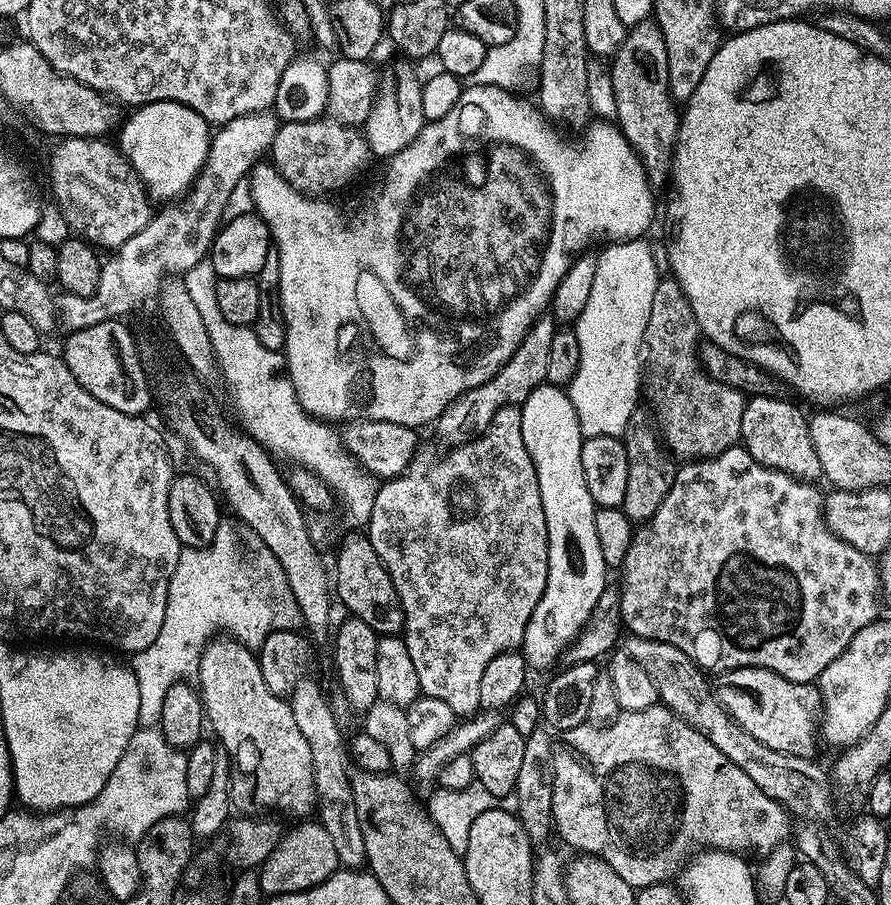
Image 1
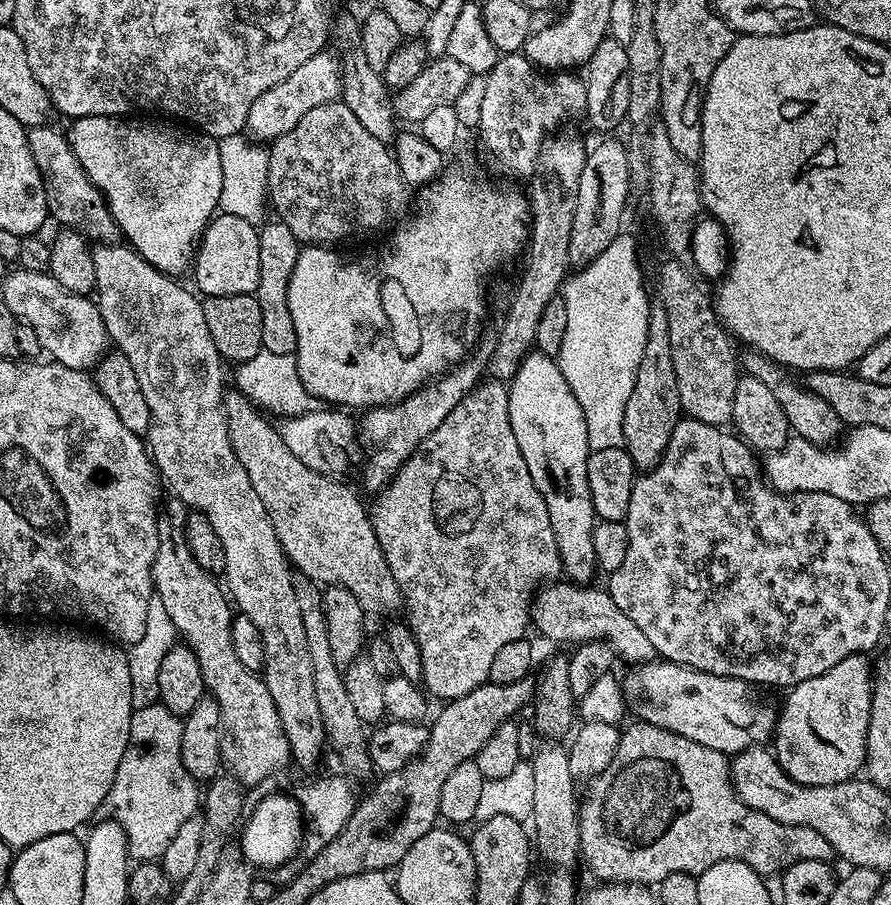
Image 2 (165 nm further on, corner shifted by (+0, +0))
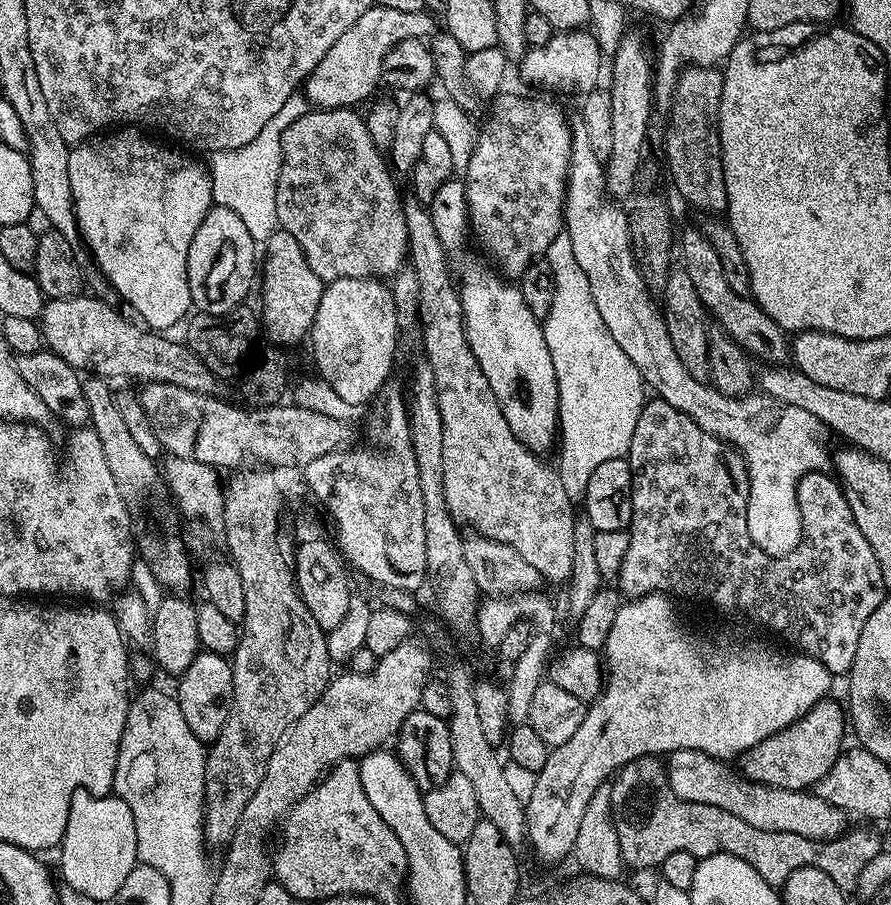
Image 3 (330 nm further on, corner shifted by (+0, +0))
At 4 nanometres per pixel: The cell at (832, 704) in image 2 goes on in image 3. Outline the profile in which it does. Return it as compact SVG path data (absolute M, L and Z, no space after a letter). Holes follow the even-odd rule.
M832 699L820 700L801 720L794 721L739 757L739 775L756 784L769 784L772 788L811 789L834 766L846 744L846 712L841 701L839 704Z

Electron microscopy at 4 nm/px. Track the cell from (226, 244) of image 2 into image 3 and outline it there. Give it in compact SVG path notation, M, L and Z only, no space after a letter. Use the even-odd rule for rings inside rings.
M216 204L202 218L188 255L188 281L192 307L197 313L226 314L241 307L256 276L256 247L258 241L246 230L246 222L226 206Z

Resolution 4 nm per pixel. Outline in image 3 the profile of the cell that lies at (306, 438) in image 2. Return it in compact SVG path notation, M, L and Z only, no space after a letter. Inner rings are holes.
M88 295L48 300L44 306L44 343L70 362L72 368L89 368L89 373L105 378L137 376L140 382L173 384L207 396L215 396L221 391L221 377L212 372L210 366L206 366L206 362L202 362L202 358L198 358L187 343L175 344L159 331L145 330L139 323L131 324L122 313L115 312L110 305Z

